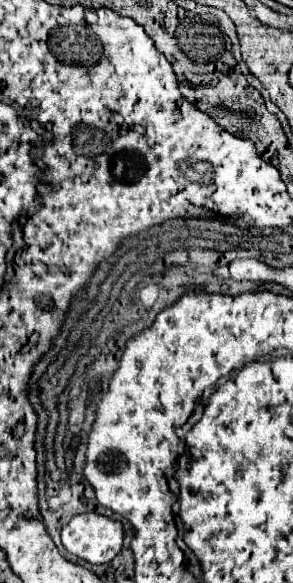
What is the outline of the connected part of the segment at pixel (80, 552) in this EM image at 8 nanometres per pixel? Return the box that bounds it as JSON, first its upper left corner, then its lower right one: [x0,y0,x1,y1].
[62,513,124,563]

